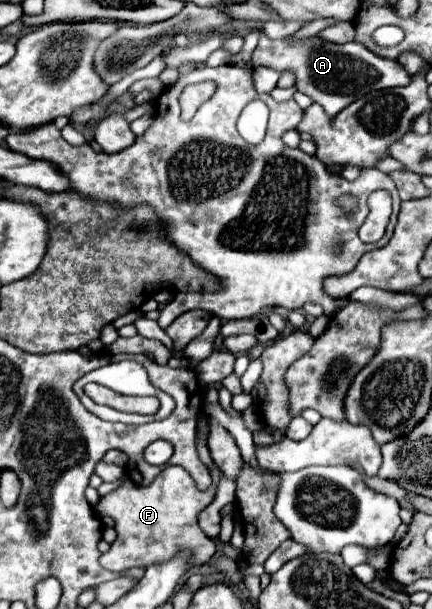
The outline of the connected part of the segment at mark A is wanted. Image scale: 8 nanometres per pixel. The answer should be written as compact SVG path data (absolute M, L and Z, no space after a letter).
M260 32L258 46L252 54L254 68L266 66L276 72L294 72L296 76L296 90L310 96L316 104L320 104L328 116L338 114L344 106L350 102L362 98L370 90L384 90L394 86L406 86L410 82L408 72L398 62L390 62L384 58L378 58L370 50L358 44L332 44L326 40L304 38L284 38L284 40L272 40L264 32Z

